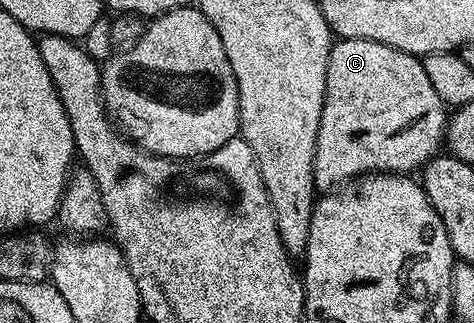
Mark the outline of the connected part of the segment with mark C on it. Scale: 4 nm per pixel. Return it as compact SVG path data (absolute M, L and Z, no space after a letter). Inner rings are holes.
M338 39L328 57L314 186L330 193L371 173L417 172L439 154L447 122L448 108L429 83L419 56L367 39ZM413 123L418 127L410 127Z

